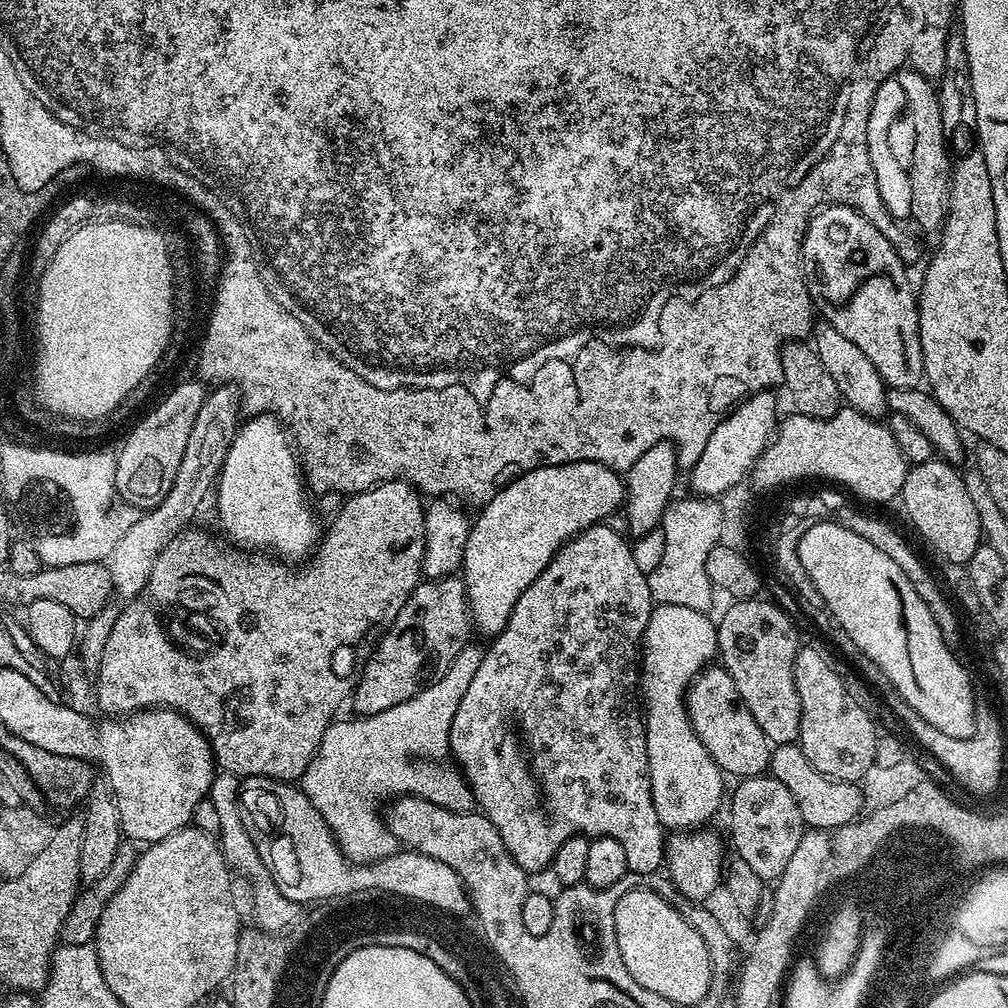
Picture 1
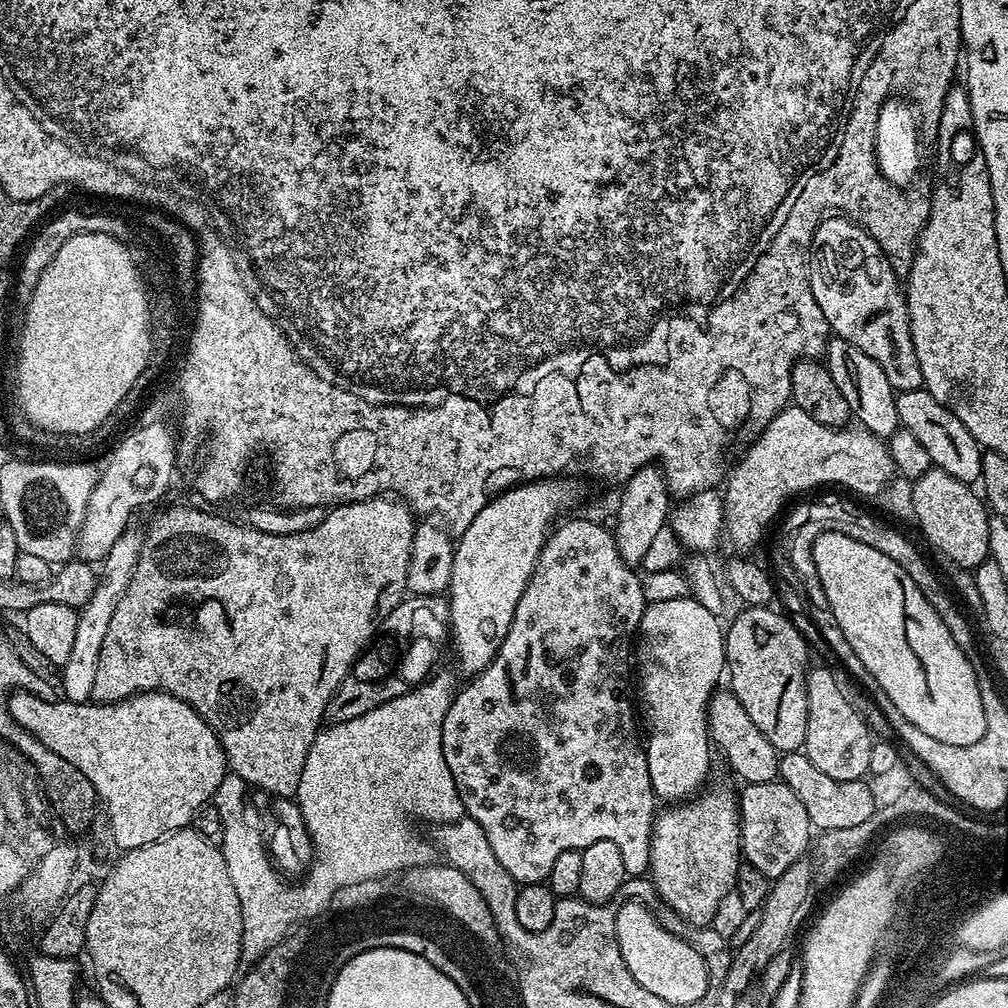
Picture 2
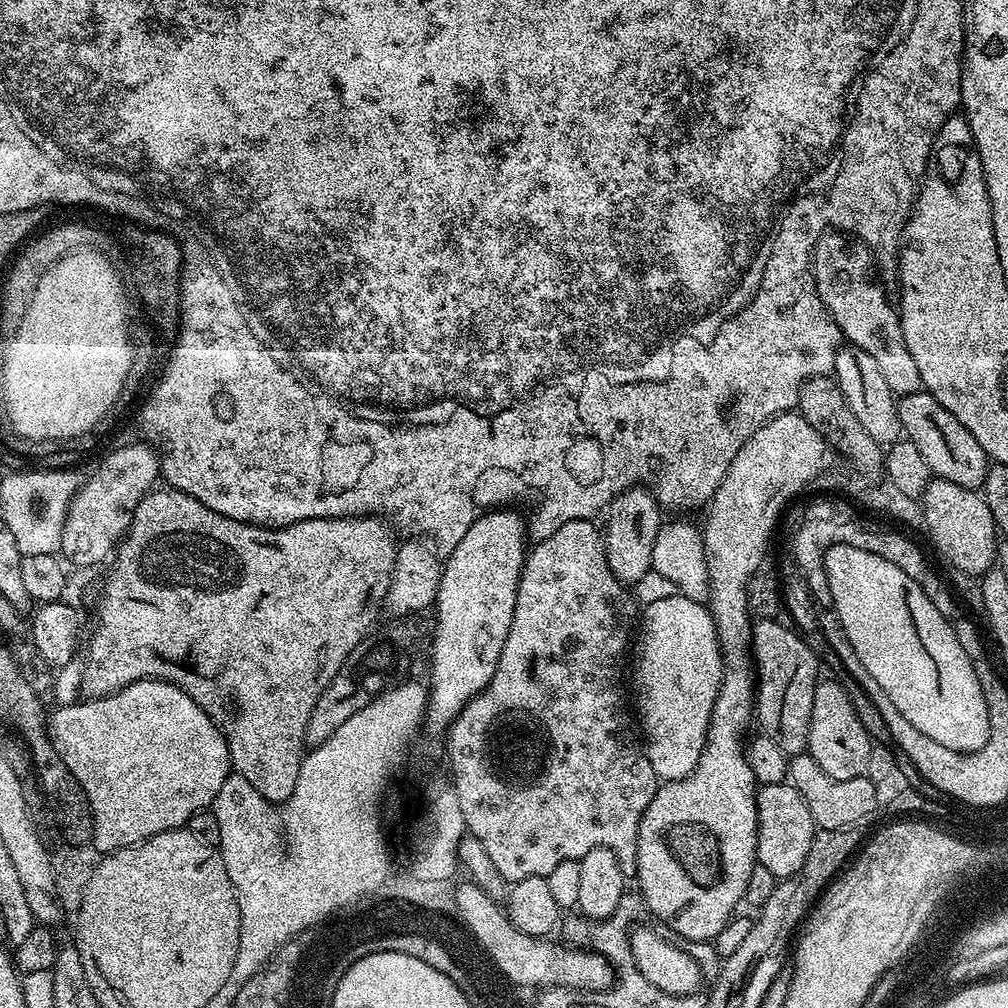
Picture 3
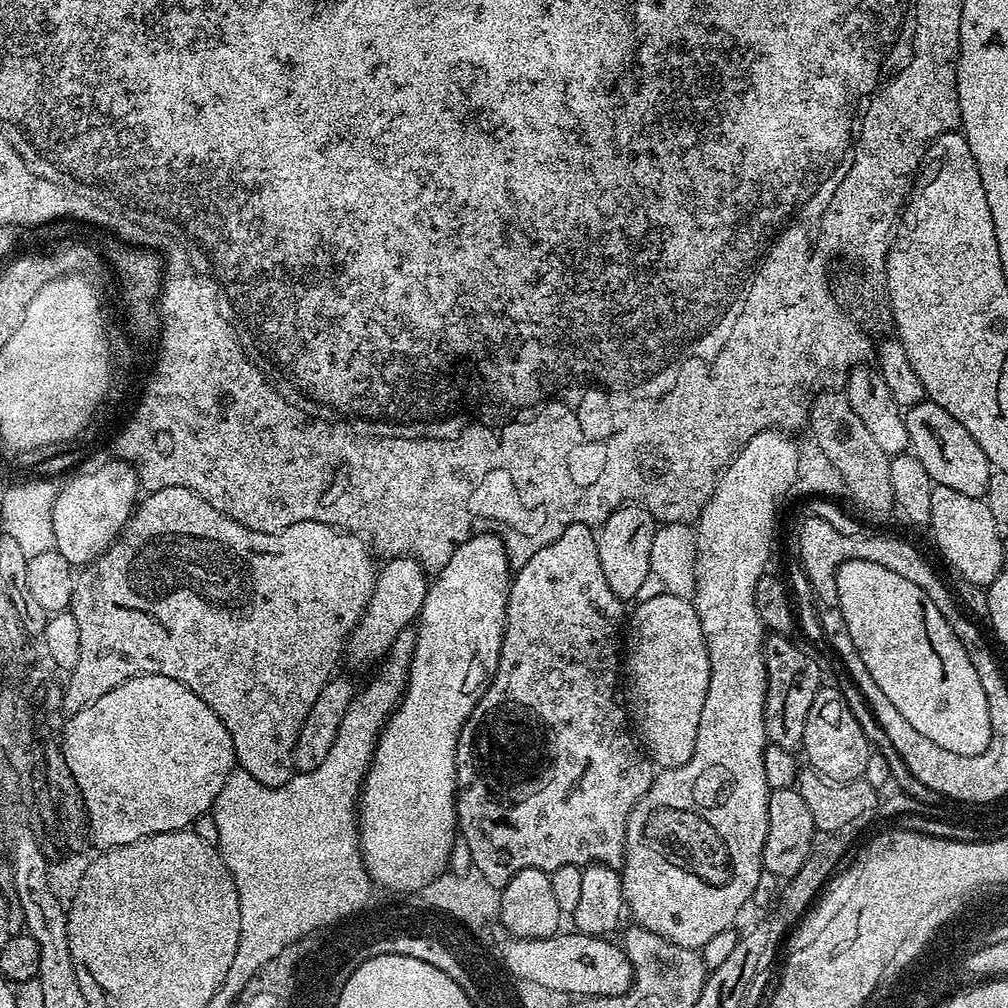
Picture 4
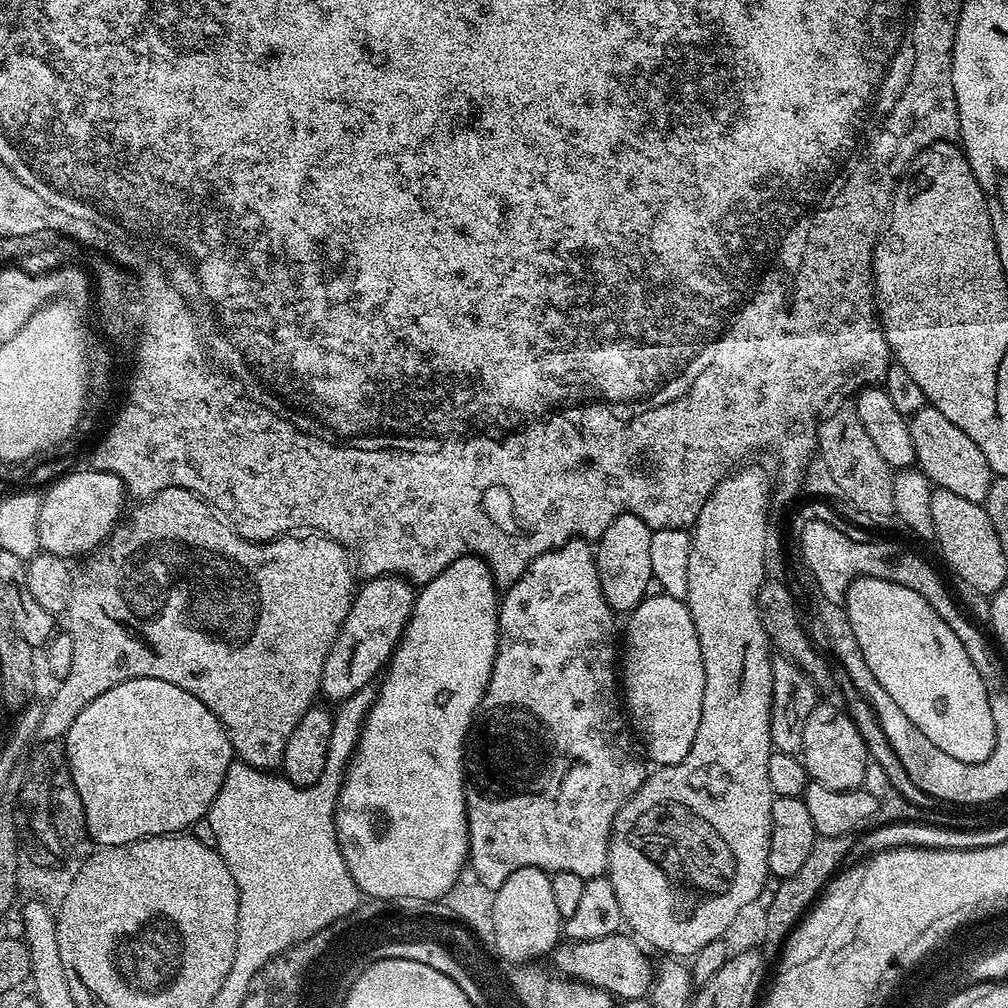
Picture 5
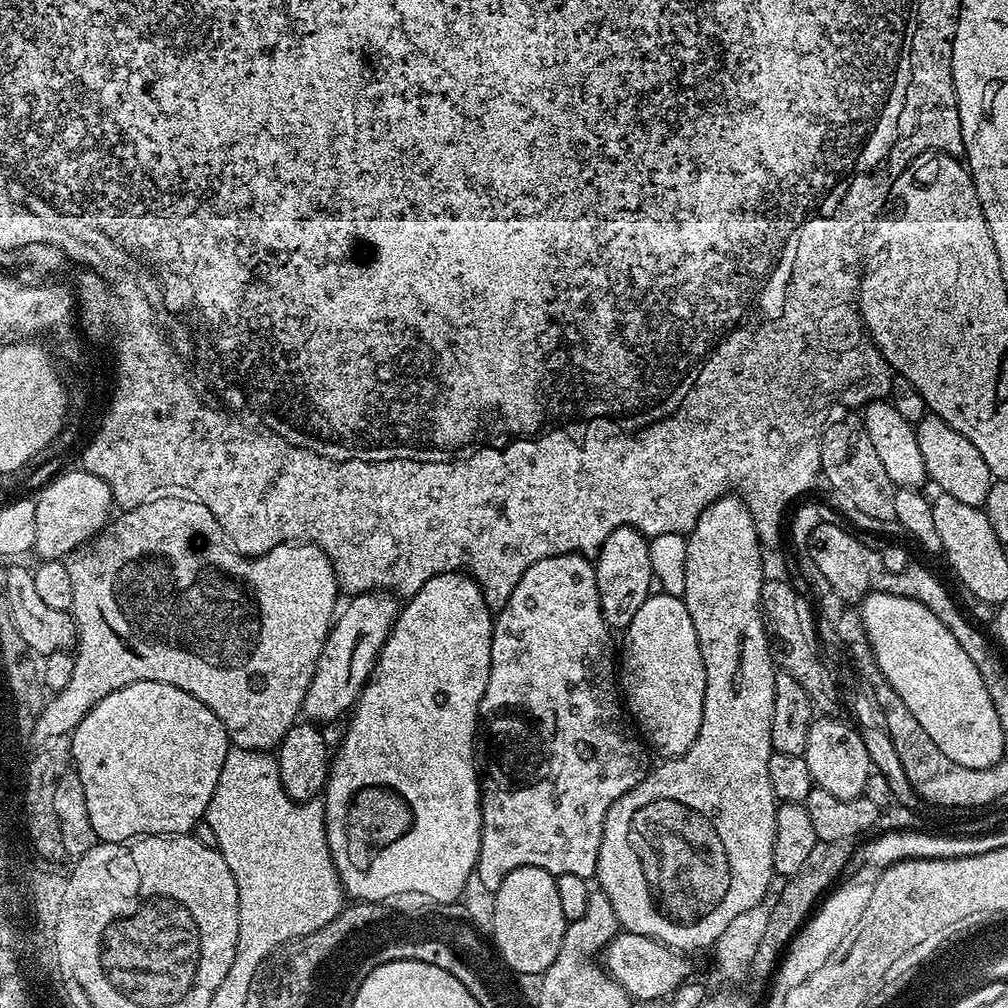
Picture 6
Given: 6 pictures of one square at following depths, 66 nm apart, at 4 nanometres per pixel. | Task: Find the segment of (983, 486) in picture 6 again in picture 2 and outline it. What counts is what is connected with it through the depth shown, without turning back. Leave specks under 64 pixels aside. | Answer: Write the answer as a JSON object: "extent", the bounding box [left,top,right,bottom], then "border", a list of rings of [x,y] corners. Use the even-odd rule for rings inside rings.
{"extent":[896,387,984,485],"border":[[[923,387],[909,392],[897,392],[896,405],[900,427],[910,430],[910,434],[918,438],[918,442],[926,449],[926,454],[930,454],[935,467],[946,470],[950,478],[958,478],[963,484],[975,485],[981,479],[984,452],[979,442],[974,434],[970,434],[970,430],[966,430],[966,426],[962,426],[962,422],[958,422],[953,412],[946,410],[946,406],[934,398],[934,394]]]}

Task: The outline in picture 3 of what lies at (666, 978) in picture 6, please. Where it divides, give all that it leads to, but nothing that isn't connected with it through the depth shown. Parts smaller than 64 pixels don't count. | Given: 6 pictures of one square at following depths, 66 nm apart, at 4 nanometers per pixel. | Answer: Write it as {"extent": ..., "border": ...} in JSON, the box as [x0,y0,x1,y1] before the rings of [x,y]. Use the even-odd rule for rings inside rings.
{"extent":[454,882,614,992],"border":[[[463,882],[454,888],[454,911],[460,915],[462,923],[468,927],[473,941],[488,948],[496,963],[512,976],[511,981],[521,989],[532,988],[578,988],[581,992],[601,992],[611,988],[614,983],[614,969],[607,958],[599,952],[585,950],[575,946],[567,946],[562,942],[555,944],[552,938],[537,938],[530,934],[522,934],[509,921],[503,907],[487,896],[474,883]]]}

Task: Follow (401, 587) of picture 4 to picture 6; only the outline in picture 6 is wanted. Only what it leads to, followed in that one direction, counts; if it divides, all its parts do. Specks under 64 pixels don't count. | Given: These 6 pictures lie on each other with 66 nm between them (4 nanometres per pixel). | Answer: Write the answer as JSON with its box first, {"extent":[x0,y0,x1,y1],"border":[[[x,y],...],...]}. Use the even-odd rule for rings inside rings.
{"extent":[303,590,398,722],"border":[[[384,590],[362,592],[349,600],[352,601],[345,608],[343,605],[328,632],[310,690],[304,699],[303,715],[312,722],[336,720],[340,715],[351,713],[398,615],[397,597]]]}

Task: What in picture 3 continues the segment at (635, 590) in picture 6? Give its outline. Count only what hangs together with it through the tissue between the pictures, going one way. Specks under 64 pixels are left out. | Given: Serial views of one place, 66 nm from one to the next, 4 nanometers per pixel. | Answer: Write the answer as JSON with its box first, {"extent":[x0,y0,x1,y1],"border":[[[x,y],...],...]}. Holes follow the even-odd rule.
{"extent":[602,486,662,586],"border":[[[643,486],[623,492],[607,509],[608,525],[603,525],[602,528],[606,562],[614,578],[618,578],[625,586],[635,585],[644,574],[652,571],[651,554],[662,523],[660,515],[662,515],[660,504]]]}

